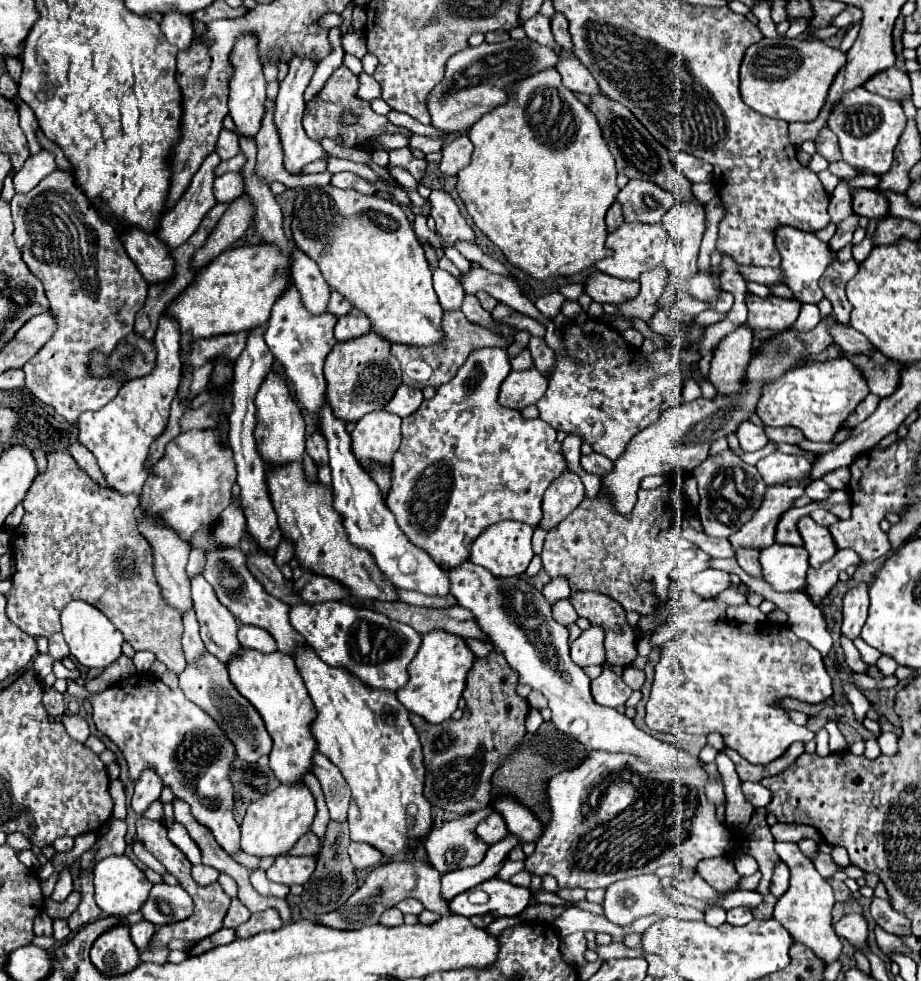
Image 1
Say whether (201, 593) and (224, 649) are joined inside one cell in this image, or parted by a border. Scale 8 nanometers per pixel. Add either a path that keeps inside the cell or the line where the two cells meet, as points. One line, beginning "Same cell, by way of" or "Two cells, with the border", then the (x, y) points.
Same cell, by way of (215, 622)

